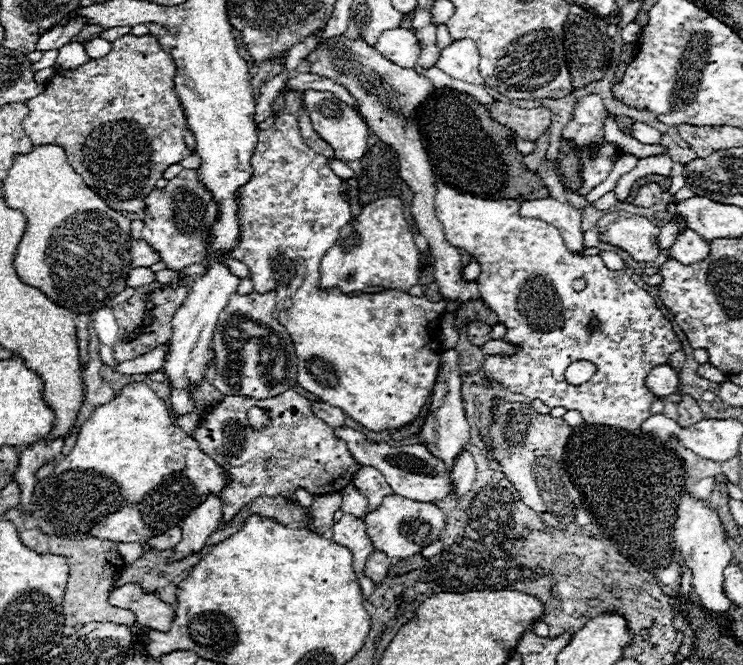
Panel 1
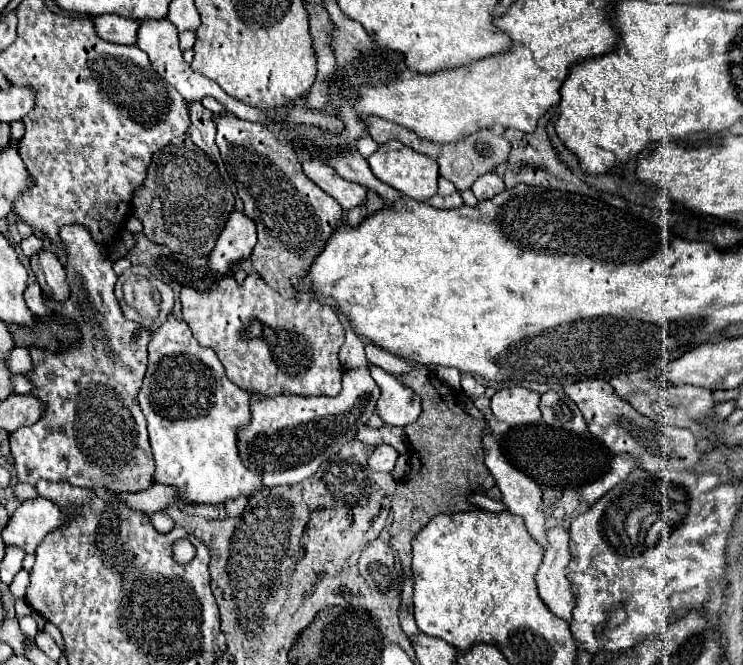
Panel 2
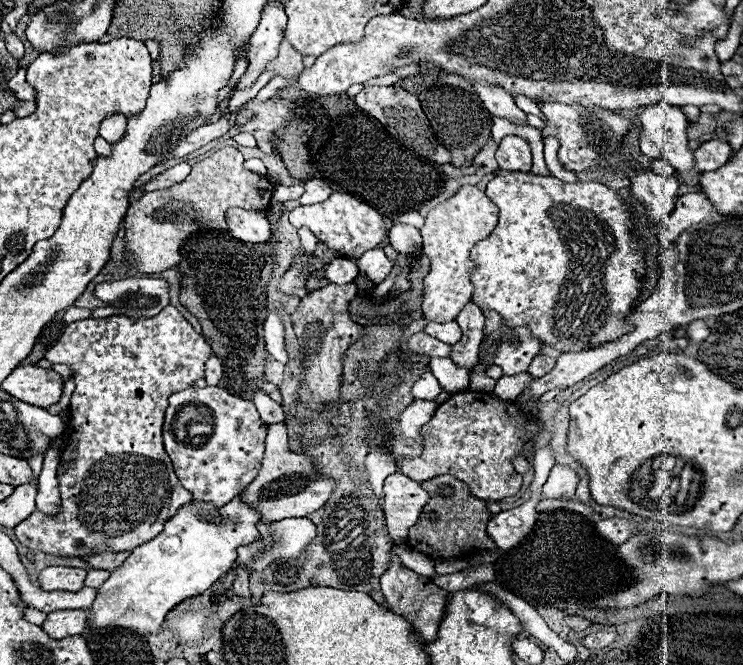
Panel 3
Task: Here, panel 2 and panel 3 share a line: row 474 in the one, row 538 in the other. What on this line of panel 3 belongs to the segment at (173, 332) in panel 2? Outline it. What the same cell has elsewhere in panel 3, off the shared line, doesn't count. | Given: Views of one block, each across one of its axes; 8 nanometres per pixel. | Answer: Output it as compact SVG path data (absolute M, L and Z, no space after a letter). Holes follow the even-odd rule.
M240 496L228 502L228 506L214 510L212 504L184 504L164 526L164 530L150 542L134 548L132 554L118 566L110 578L98 588L98 596L94 604L88 608L90 618L88 624L94 630L102 628L128 628L136 634L148 636L162 632L162 622L166 614L182 600L202 594L210 588L222 574L226 574L236 556L236 548L242 544L252 544L260 538L256 530L258 522L256 512L252 512ZM206 510L210 514L228 516L226 524L210 524L202 522L198 516ZM238 520L238 524L230 522Z

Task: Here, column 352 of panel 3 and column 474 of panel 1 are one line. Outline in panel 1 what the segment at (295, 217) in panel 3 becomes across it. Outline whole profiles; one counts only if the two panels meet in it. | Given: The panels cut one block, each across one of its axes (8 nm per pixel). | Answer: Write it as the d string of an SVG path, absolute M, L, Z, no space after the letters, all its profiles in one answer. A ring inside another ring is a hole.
M438 184L436 206L438 206L438 218L442 220L442 224L446 224L446 238L450 240L450 244L454 244L454 246L466 250L466 252L482 266L482 272L480 272L480 276L478 276L478 280L476 280L480 298L482 298L482 302L488 306L488 310L496 312L498 322L506 326L508 332L506 332L506 338L504 338L504 340L506 340L508 344L514 344L514 346L518 348L518 352L516 352L514 356L500 356L498 360L494 360L494 356L486 356L486 360L484 360L482 366L480 366L480 372L482 372L490 382L498 382L498 384L502 384L504 388L512 390L514 394L522 394L522 396L528 396L528 398L532 398L532 400L542 400L546 406L552 406L552 408L554 408L554 406L564 406L566 410L578 410L578 412L582 414L582 418L584 418L586 424L616 426L616 428L624 428L624 430L636 430L636 428L640 428L642 422L650 416L650 404L652 404L654 398L656 398L656 396L646 388L646 376L648 376L648 372L650 372L652 368L656 368L658 364L666 364L668 358L670 358L670 354L676 352L676 350L682 346L682 342L678 340L678 336L676 336L676 332L674 332L674 326L670 324L670 320L666 320L666 316L664 316L662 310L658 308L656 300L654 300L644 288L636 286L636 284L632 282L632 278L630 278L626 272L614 272L614 270L606 268L600 256L586 256L586 258L584 258L584 256L578 256L578 254L568 252L568 248L566 248L566 244L564 244L564 240L562 240L562 236L560 236L560 232L558 232L556 228L552 228L550 224L546 224L546 222L542 222L542 220L520 216L520 202L518 202L518 200L484 200L484 198L476 198L476 196L470 196L470 194L458 194L454 188L448 188L448 186L444 186L444 184ZM576 278L584 278L584 280L586 280L586 288L584 288L584 290L574 290L574 288L572 288L572 282L574 282ZM592 316L596 316L596 318L600 320L600 328L598 328L598 332L588 334L588 320L590 320ZM576 360L588 360L588 362L596 364L596 374L592 376L592 380L588 380L588 382L584 382L584 384L580 384L580 386L572 386L572 384L566 380L566 376L564 376L566 368L568 368L572 362L576 362Z

